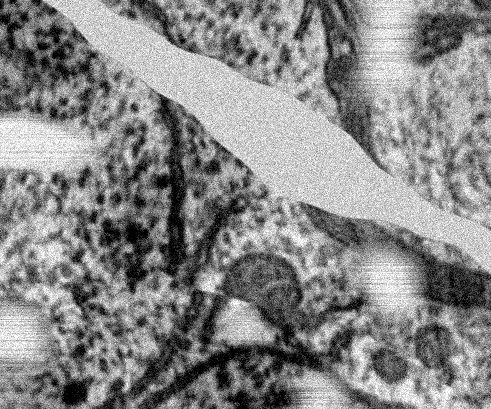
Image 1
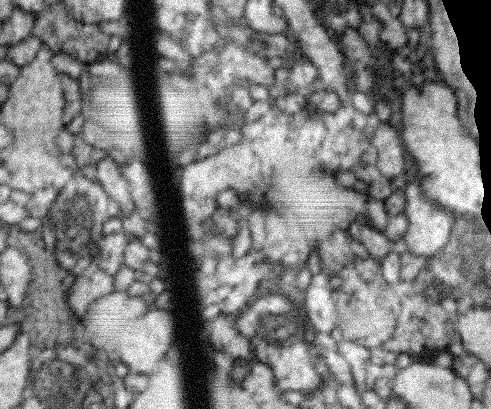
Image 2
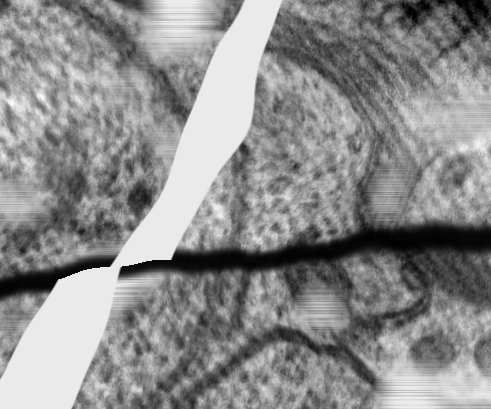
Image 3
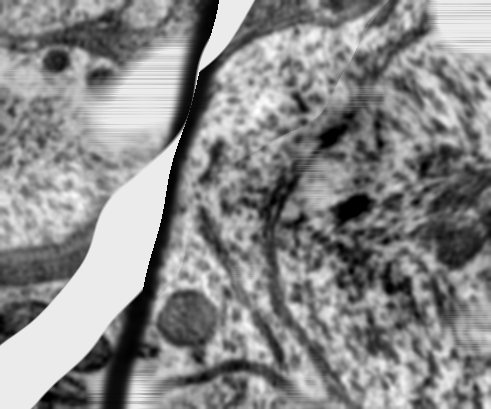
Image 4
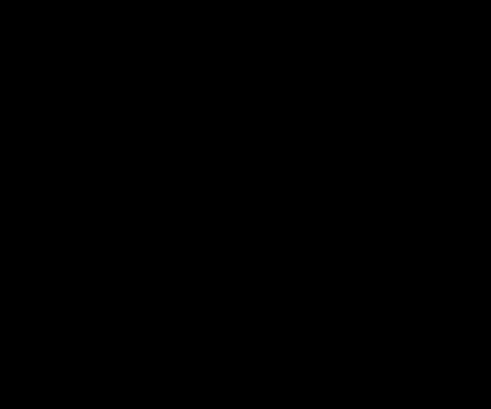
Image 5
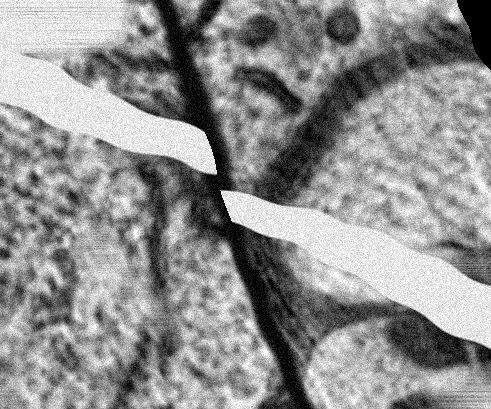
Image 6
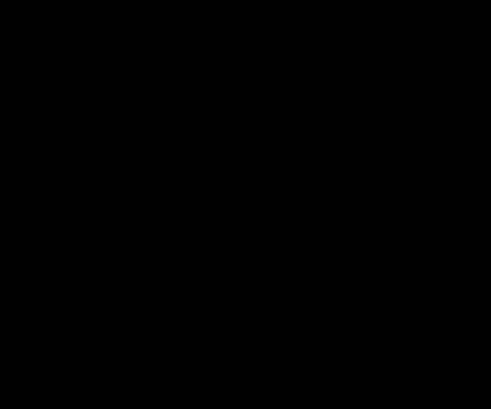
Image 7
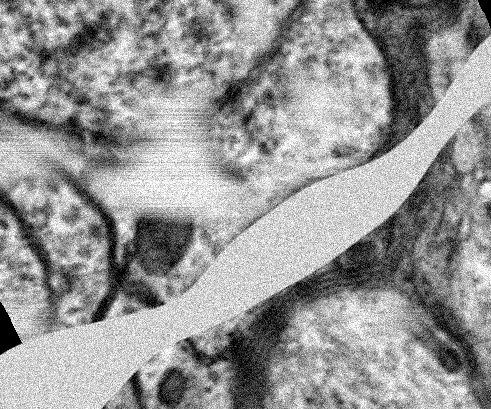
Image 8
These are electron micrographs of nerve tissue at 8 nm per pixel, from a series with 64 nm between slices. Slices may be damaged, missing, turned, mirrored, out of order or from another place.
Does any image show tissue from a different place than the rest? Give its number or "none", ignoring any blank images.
2

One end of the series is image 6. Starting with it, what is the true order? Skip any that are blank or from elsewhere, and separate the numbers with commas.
6, 1, 8, 3, 4

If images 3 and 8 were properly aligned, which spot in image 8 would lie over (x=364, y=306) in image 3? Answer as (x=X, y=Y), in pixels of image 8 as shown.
(x=161, y=283)

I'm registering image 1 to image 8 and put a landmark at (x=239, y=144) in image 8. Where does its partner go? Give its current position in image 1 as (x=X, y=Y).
(x=211, y=181)

